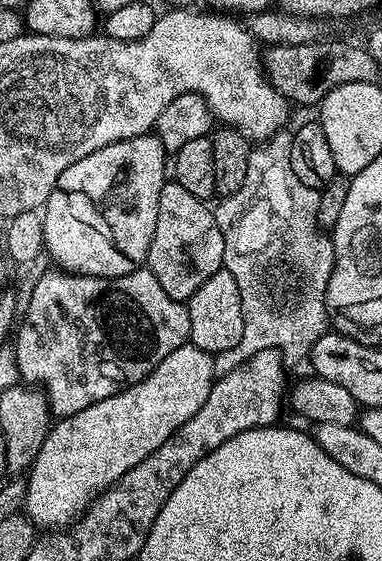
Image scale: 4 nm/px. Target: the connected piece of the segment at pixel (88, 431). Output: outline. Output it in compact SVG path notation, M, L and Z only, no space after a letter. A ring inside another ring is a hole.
M192 343L180 345L159 367L155 367L139 383L130 389L116 393L111 399L103 399L99 403L91 403L91 407L83 407L70 417L60 418L50 428L47 439L43 439L43 447L39 447L39 455L35 455L33 466L27 471L27 495L23 506L24 516L33 522L41 531L49 531L54 527L69 527L84 514L85 510L116 483L120 477L127 475L131 467L143 463L151 451L163 447L203 403L207 403L207 395L211 395L211 387L215 380L213 372L214 354L195 347Z

